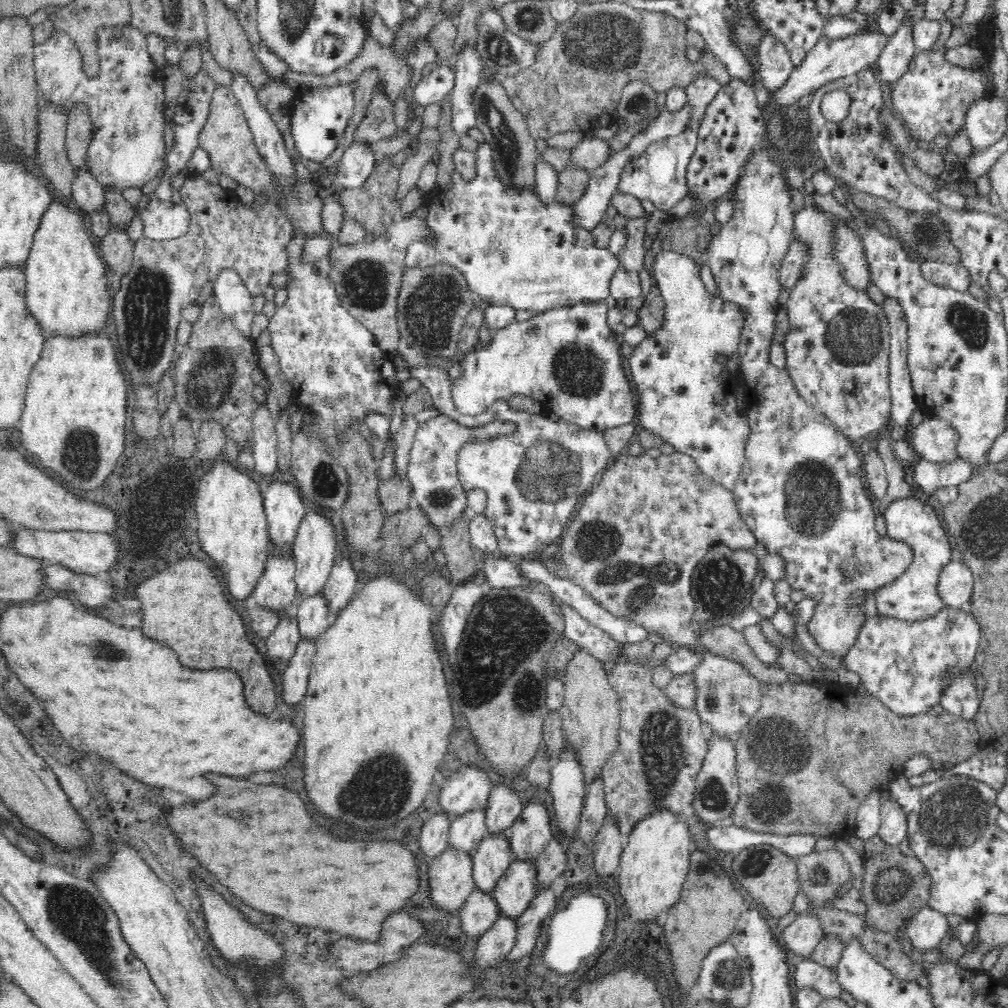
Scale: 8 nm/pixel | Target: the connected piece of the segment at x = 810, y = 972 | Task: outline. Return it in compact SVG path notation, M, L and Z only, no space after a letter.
M804 960L794 966L790 984L796 990L803 988L816 989L823 999L839 998L840 985L836 982L837 971L832 971L812 960Z

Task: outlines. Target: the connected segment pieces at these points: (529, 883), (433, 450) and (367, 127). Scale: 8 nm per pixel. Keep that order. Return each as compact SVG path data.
M513 861L492 892L498 917L516 920L530 906L536 892L533 862Z
M442 414L419 423L410 453L407 479L411 486L411 504L424 512L428 518L428 525L432 524L442 534L448 532L458 521L464 520L467 489L461 485L457 467L457 454L462 444L466 440L476 440L480 436L482 440L486 440L498 434L511 434L513 431L514 423L508 421L490 421L481 429L466 429Z
M382 82L378 83L378 91L366 107L367 114L354 130L354 143L373 144L383 139L395 137L398 128L395 122L395 106L386 97Z

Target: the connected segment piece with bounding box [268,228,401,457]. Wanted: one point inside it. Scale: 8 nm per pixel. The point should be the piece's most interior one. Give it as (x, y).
(338, 373)

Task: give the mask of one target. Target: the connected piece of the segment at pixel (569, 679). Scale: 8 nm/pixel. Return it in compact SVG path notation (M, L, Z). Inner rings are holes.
M579 651L567 664L563 681L564 702L558 710L562 720L563 748L576 756L585 786L603 780L603 768L610 763L619 745L619 698L608 683L607 675L602 662L585 651Z

